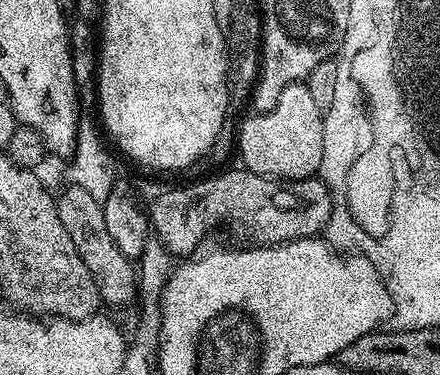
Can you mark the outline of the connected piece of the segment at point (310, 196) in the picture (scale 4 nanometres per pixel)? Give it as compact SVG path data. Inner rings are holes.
M237 169L202 178L191 186L166 190L148 206L154 234L171 255L193 255L213 226L227 226L236 237L247 238L247 243L256 246L277 246L279 242L313 238L325 231L334 210L334 199L321 177L284 180Z

